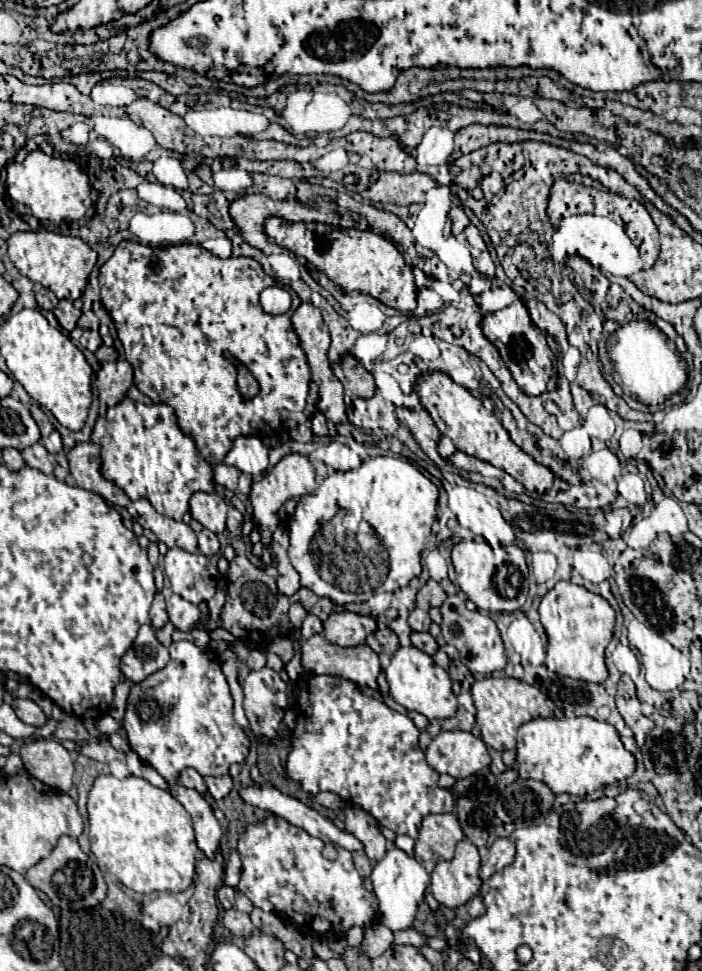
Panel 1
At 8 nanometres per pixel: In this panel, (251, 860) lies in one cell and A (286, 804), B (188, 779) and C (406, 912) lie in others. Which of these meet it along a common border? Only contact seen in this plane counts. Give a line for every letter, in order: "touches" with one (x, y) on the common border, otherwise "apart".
A: touches (298, 826)
B: apart
C: touches (377, 905)

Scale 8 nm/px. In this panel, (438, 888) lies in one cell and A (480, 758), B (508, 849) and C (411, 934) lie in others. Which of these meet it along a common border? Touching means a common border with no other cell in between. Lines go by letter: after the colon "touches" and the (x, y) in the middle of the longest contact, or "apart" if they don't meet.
A: apart
B: touches (479, 870)
C: apart

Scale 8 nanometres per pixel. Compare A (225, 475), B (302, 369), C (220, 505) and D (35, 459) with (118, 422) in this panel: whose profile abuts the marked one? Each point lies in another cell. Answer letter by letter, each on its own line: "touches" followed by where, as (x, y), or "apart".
A: touches (212, 473)
B: touches (184, 432)
C: touches (196, 492)
D: apart

